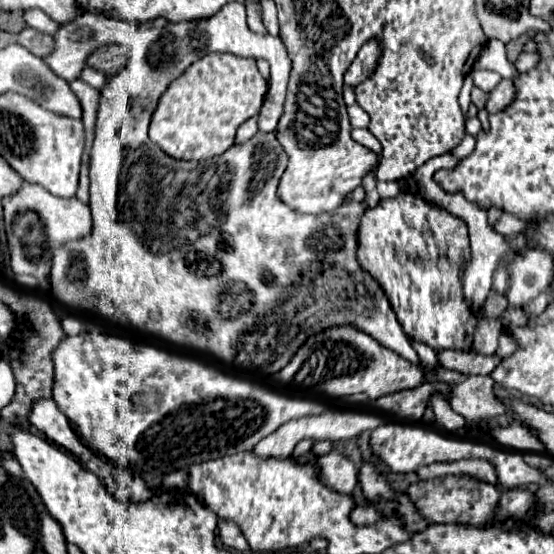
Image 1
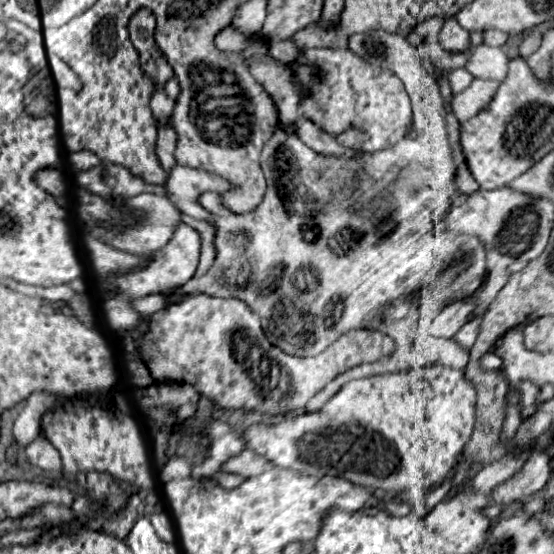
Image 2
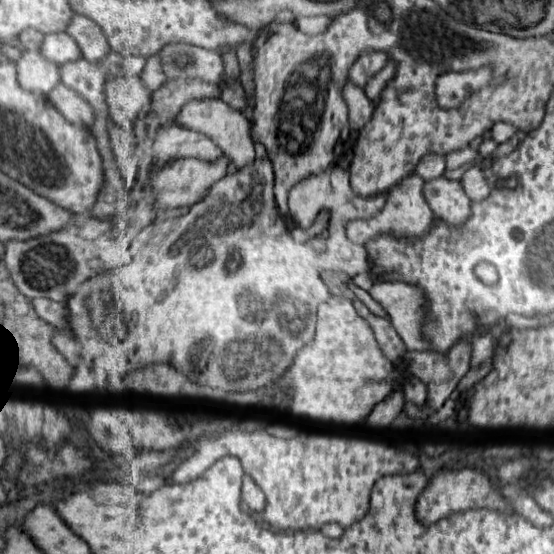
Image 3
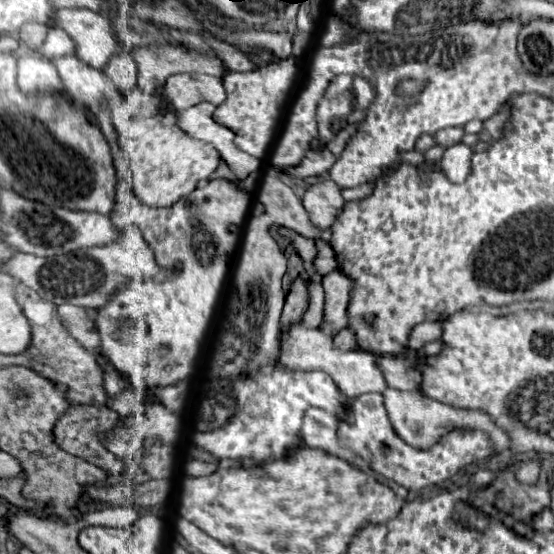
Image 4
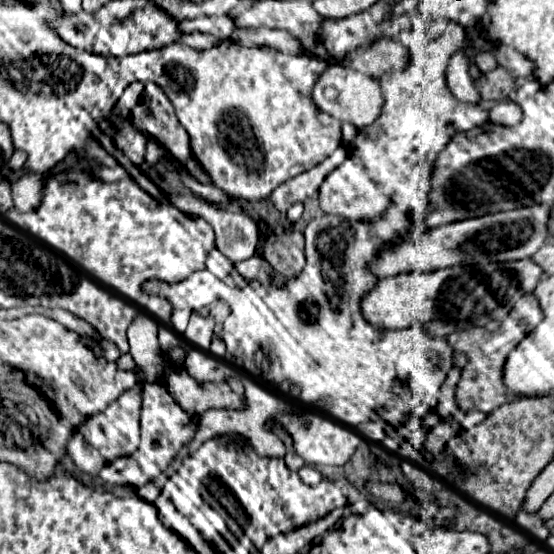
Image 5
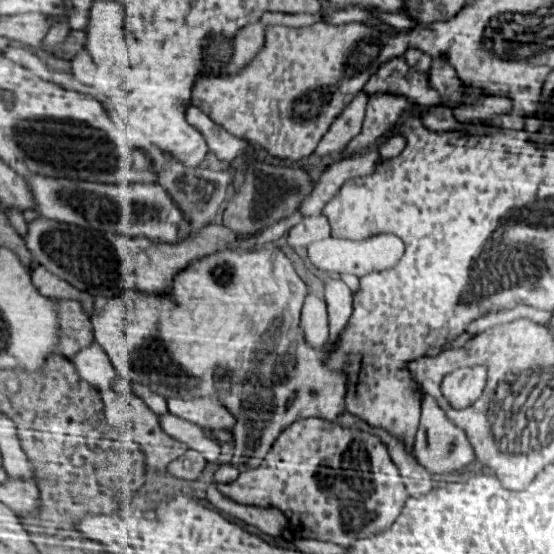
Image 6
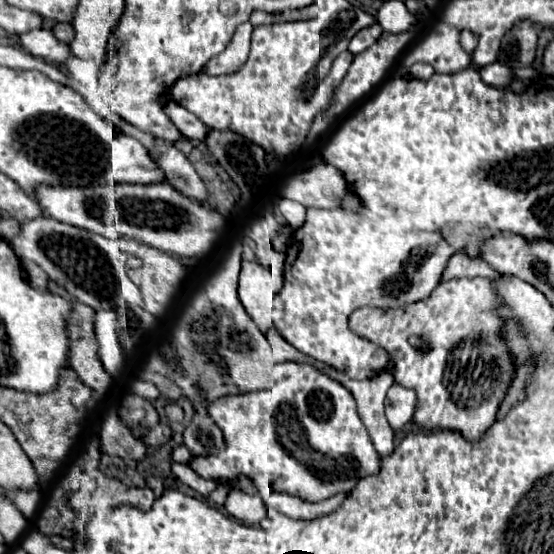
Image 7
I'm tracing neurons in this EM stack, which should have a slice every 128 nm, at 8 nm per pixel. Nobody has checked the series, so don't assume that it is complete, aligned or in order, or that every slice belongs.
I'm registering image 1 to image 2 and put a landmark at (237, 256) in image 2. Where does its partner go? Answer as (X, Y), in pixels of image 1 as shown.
(319, 264)

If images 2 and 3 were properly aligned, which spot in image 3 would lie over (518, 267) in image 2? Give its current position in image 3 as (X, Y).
(33, 300)

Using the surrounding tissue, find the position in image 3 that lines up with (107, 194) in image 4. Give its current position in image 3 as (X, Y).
(100, 189)

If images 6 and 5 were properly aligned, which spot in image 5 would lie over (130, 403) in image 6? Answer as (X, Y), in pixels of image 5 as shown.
(410, 443)

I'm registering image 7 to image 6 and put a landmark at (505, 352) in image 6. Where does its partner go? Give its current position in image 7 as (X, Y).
(467, 306)

